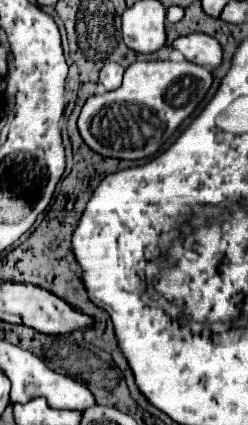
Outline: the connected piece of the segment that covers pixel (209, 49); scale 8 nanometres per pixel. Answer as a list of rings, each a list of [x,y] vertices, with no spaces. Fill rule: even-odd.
[[[205,34],[181,36],[173,42],[173,48],[179,50],[189,62],[205,66],[207,70],[215,70],[223,62],[223,48],[221,44]]]

